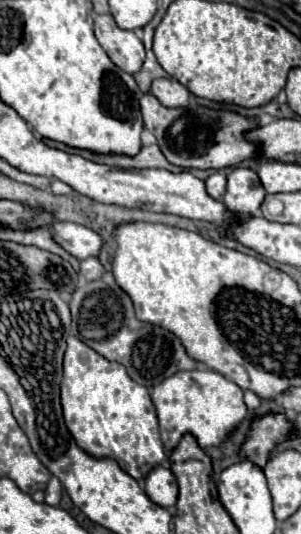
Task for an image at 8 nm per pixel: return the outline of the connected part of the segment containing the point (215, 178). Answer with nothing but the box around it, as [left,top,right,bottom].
[205,171,227,199]

